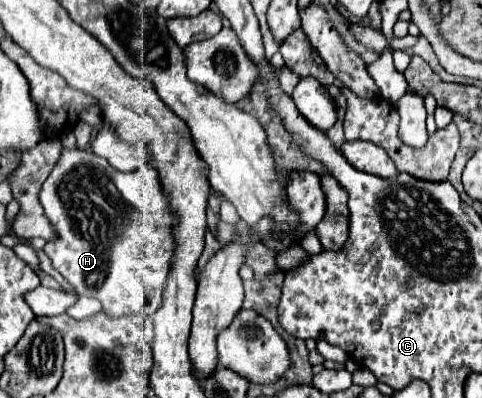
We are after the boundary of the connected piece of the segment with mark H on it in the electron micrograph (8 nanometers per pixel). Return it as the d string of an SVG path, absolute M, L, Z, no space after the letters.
M63 148L55 168L43 182L39 202L51 222L53 232L57 234L57 238L49 240L43 250L51 258L53 268L75 288L79 296L99 300L103 304L103 314L113 318L127 314L151 316L159 308L175 242L171 236L173 214L167 208L155 170L149 168L145 172L121 172L105 158L95 156L89 150Z

